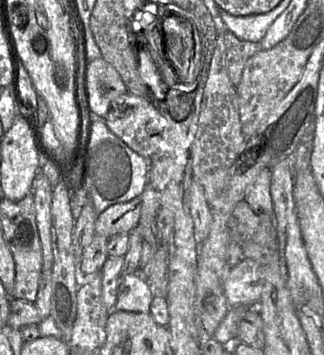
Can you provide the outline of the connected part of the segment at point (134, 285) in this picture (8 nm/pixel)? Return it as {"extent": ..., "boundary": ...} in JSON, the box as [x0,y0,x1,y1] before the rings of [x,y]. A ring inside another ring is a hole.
{"extent":[113,272,153,313],"boundary":[[[140,272],[127,274],[118,287],[117,302],[113,310],[150,313],[153,293]]]}

